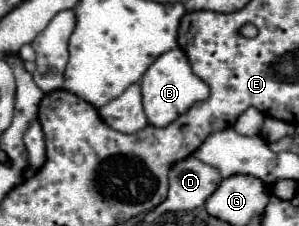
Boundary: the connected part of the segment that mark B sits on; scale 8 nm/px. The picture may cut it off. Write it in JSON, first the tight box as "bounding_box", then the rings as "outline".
{"bounding_box":[140,47,208,127],"outline":[[[180,47],[162,53],[144,73],[140,87],[142,87],[142,105],[144,105],[148,123],[152,123],[156,127],[166,127],[180,113],[188,111],[192,107],[192,103],[208,97],[208,85],[192,73],[188,57]]]}

